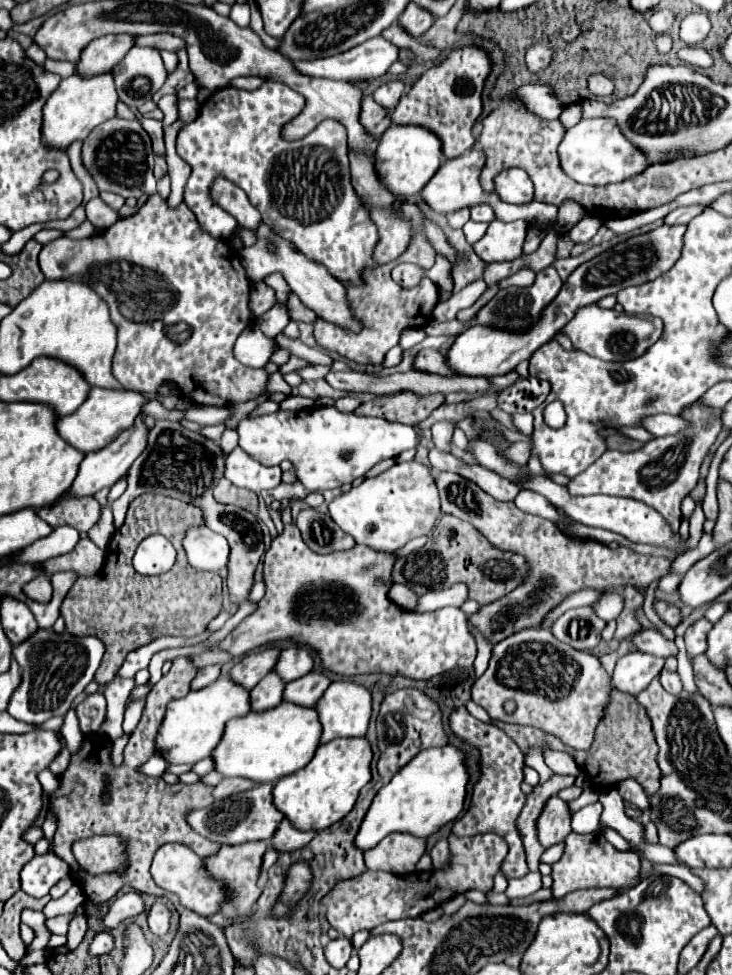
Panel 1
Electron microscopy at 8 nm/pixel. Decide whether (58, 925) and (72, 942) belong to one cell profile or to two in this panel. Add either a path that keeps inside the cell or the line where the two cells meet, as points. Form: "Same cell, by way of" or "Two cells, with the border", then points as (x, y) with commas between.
Two cells, with the border (66, 935), (68, 933), (70, 922), (77, 913)

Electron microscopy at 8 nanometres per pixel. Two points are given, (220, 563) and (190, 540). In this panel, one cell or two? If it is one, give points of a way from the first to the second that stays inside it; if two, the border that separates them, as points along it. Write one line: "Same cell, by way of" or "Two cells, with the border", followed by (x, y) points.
Same cell, by way of (204, 555)

